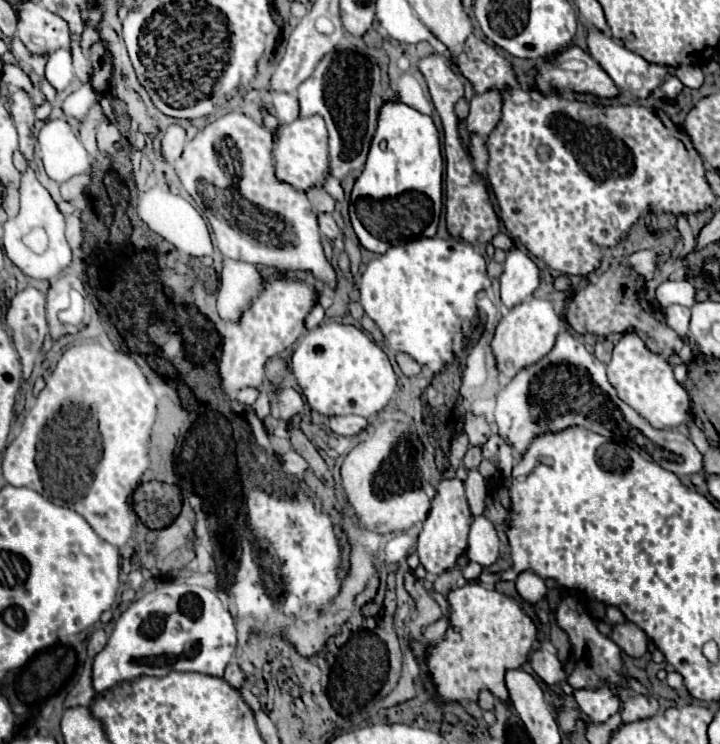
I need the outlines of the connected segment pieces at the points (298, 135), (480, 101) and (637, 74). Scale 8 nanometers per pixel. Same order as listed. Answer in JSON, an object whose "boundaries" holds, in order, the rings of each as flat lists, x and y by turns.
{"boundaries":[[[300,116,290,124,280,124,274,138,272,158,274,158,274,174,284,184,290,184,300,192,324,186,324,180,330,176,330,154,328,154,328,132,322,116,308,116,308,118]],[[498,90,476,94,470,100,470,114,466,118,468,130,484,138,490,136,490,132,498,126,498,120,502,118,502,104,504,104,504,98]],[[588,28,586,30,586,42,588,42,588,52,592,54,592,58,606,70,606,74,614,80,614,84,622,90,628,92,632,96,638,98,648,98,666,76,672,76,676,70,672,66,660,66,660,64,650,64,646,62,642,56,630,52,624,44,618,44,610,34,596,30,596,28]]]}

